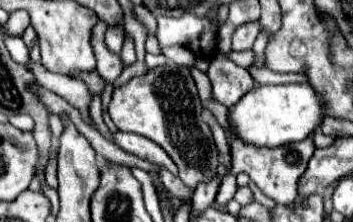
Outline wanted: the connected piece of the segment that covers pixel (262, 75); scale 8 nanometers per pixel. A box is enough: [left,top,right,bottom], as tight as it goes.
[249,67,305,85]

